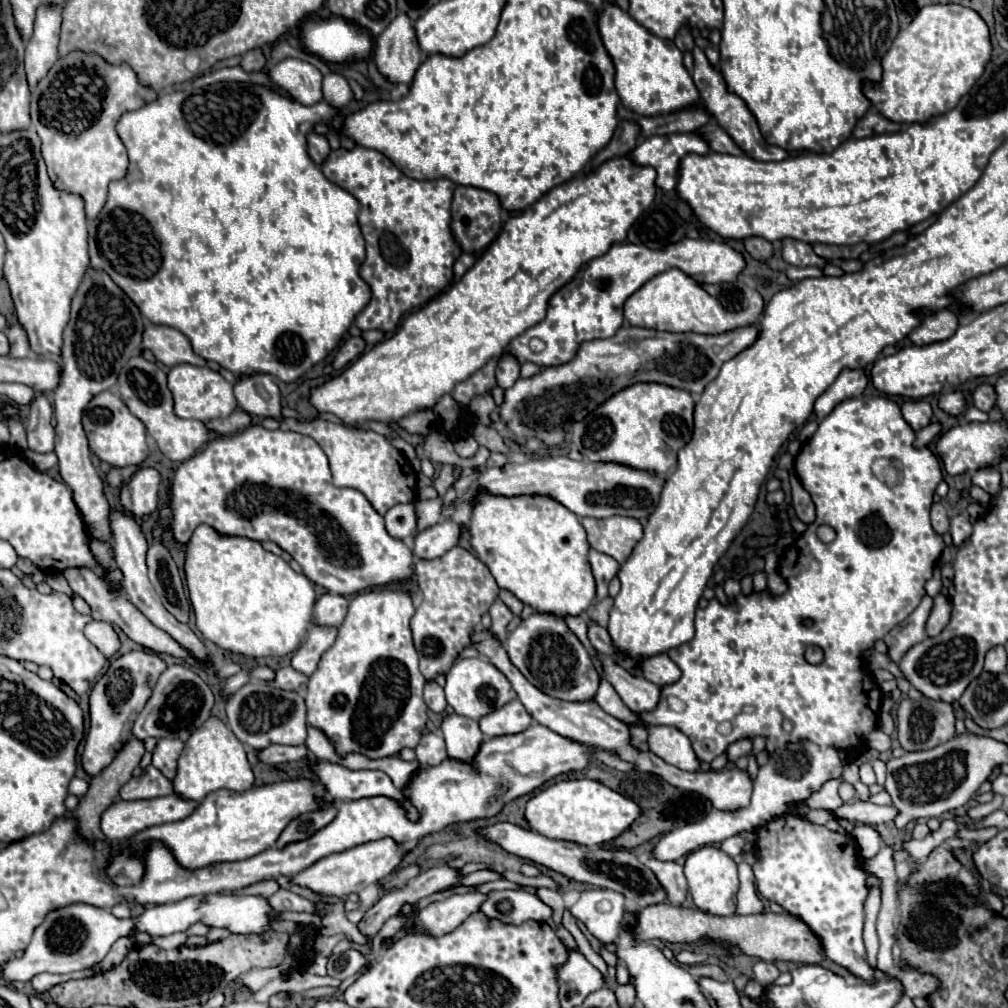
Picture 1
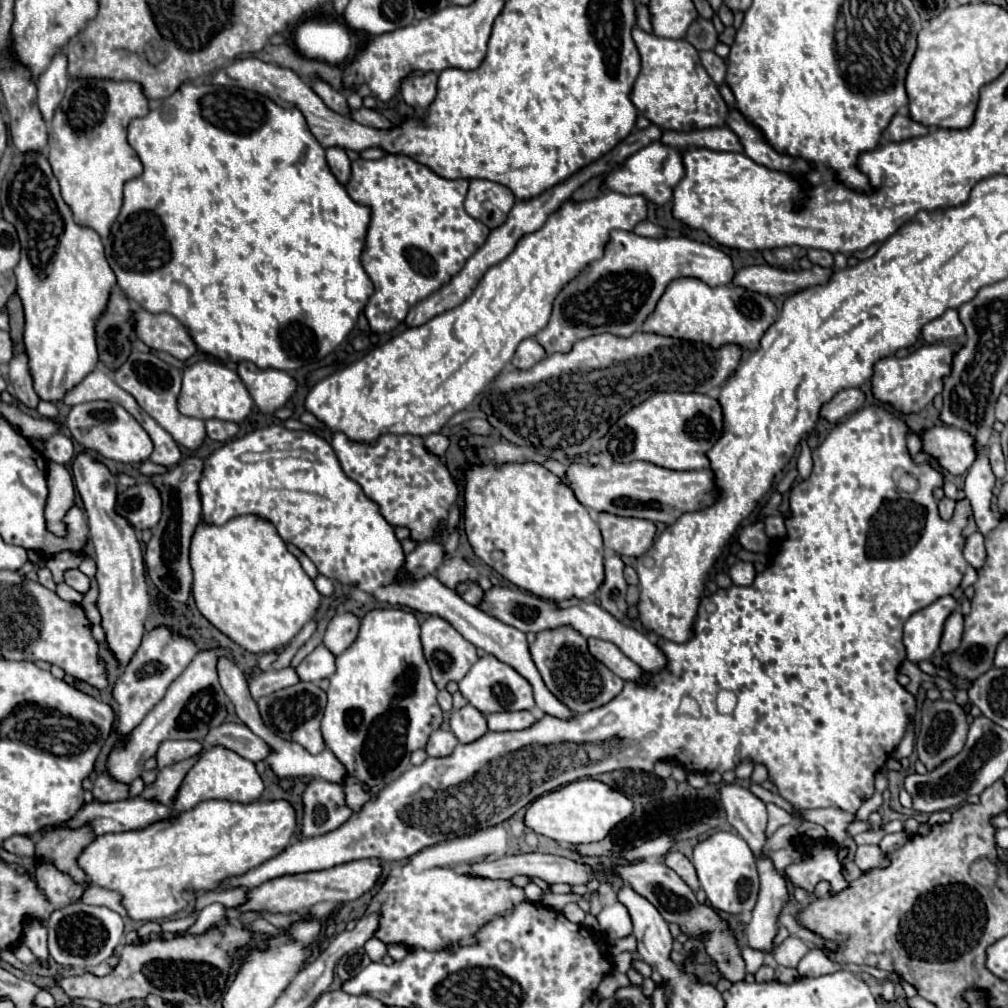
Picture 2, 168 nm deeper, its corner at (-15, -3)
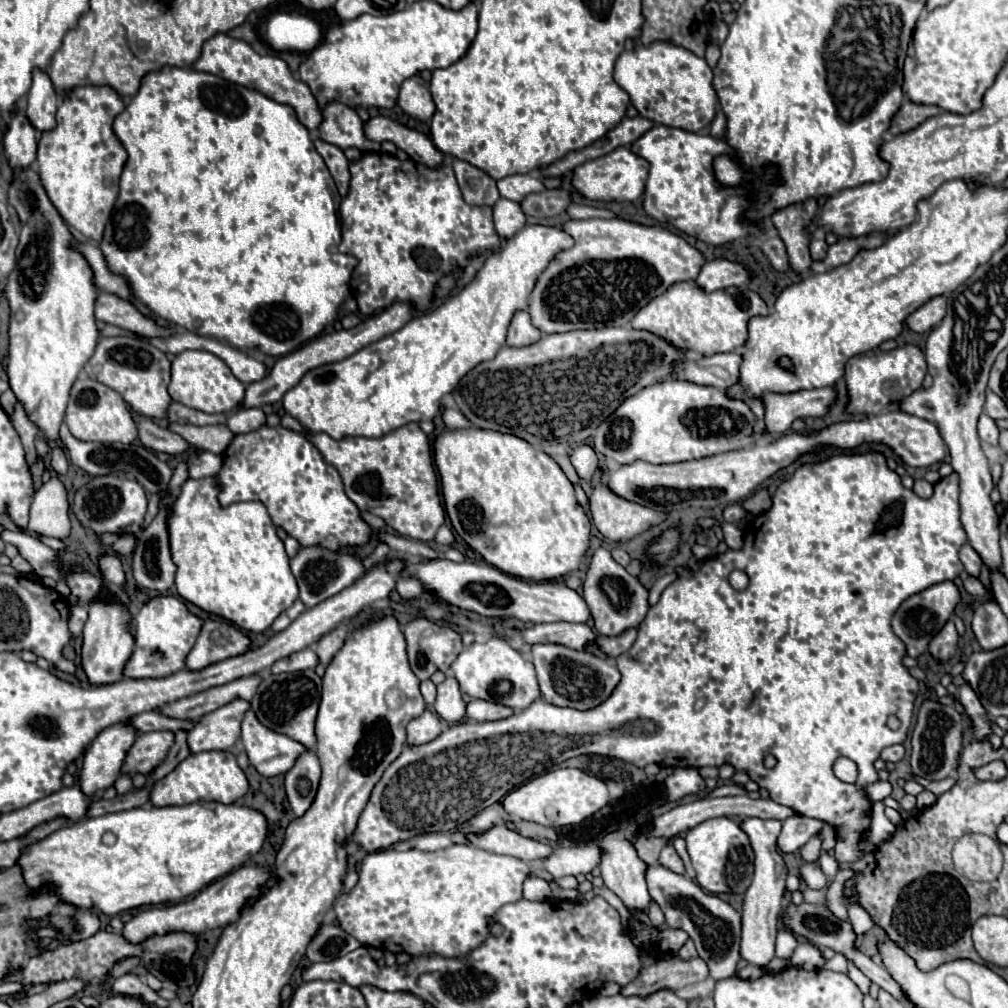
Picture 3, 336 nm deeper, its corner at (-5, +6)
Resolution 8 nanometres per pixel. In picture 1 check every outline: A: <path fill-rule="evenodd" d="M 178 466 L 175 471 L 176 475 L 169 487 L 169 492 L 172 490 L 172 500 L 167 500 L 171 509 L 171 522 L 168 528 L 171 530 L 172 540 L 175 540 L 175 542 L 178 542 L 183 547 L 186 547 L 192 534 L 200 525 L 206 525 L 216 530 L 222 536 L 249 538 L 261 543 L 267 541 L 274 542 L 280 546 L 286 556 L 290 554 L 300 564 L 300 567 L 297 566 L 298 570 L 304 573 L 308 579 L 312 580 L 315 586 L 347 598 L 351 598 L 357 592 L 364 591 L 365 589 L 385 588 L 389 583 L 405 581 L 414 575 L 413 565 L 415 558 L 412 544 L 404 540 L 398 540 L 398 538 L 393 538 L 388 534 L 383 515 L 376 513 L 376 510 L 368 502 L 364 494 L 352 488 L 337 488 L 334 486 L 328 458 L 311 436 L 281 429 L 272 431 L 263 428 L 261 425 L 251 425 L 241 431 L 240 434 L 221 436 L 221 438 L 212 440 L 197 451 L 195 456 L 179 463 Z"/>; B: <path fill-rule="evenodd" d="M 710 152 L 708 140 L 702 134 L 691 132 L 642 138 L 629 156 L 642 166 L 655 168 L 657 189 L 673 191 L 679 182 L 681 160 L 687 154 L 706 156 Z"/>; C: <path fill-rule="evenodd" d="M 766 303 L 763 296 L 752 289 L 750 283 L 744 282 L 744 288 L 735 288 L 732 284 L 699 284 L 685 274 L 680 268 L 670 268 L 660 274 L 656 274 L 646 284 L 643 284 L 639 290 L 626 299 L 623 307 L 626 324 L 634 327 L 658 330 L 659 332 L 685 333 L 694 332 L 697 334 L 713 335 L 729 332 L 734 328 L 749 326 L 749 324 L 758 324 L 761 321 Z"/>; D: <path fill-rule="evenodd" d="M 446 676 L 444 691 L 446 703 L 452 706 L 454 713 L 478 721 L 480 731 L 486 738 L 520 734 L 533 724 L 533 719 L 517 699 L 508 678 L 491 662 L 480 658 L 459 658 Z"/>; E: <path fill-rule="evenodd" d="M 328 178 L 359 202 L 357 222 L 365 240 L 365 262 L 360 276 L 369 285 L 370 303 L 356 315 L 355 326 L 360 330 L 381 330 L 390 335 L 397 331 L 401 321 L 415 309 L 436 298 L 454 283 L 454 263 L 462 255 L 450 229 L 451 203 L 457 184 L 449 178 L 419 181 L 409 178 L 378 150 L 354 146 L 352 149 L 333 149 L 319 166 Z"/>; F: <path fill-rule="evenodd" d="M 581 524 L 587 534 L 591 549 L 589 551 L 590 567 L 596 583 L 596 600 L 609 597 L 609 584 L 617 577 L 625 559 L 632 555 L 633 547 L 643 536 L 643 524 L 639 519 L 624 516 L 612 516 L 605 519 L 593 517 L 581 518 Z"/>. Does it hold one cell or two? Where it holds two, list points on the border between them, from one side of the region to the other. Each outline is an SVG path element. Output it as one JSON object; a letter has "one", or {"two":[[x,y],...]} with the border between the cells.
{"A":"one","B":"one","C":"one","D":{"two":[[516,699],[514,698],[490,713],[486,713],[478,721]]},"E":"one","F":{"two":[[591,549],[597,549],[610,555],[620,565]]}}

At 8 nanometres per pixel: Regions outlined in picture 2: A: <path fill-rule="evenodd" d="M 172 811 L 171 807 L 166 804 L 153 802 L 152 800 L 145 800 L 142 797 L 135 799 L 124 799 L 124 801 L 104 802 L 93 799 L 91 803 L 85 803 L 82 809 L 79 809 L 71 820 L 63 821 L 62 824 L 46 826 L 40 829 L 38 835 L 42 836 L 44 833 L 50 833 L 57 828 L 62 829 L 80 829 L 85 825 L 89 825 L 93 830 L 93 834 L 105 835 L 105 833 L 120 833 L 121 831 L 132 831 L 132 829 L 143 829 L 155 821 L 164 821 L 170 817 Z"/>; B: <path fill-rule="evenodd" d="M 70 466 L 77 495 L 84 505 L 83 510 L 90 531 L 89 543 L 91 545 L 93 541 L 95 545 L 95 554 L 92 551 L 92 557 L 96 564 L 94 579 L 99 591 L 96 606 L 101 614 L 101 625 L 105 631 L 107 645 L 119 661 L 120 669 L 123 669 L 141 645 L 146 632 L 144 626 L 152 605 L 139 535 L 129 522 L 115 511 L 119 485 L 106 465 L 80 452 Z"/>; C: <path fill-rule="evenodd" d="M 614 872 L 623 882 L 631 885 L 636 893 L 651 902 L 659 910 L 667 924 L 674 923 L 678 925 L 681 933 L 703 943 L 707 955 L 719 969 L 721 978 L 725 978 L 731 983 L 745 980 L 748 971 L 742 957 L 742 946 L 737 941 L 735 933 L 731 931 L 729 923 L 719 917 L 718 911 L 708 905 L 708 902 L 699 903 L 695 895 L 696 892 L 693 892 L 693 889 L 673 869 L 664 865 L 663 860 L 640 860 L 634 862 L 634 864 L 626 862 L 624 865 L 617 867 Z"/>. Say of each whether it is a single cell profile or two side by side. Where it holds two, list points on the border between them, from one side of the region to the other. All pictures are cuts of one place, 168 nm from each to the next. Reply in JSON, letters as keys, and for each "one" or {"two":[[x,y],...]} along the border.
{"A":"one","B":"one","C":"one"}

